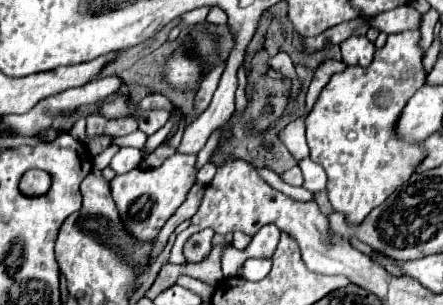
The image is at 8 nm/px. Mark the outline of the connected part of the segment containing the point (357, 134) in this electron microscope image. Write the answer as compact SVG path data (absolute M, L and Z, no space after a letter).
M420 32L390 34L384 48L376 50L368 68L348 66L342 74L334 74L318 96L310 116L306 118L306 138L310 146L310 158L320 164L328 174L328 198L336 212L342 212L348 222L360 224L372 208L382 204L400 184L404 184L418 164L426 158L422 144L406 144L396 136L396 122L406 102L418 88L426 84L426 70L422 66L424 50L418 46Z

